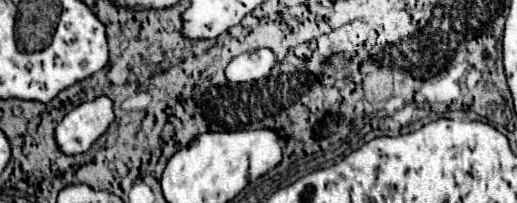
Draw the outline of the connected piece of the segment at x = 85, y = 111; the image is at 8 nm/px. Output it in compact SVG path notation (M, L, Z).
M103 95L95 101L81 103L67 113L55 129L55 141L61 153L85 153L107 131L113 121L113 103Z

